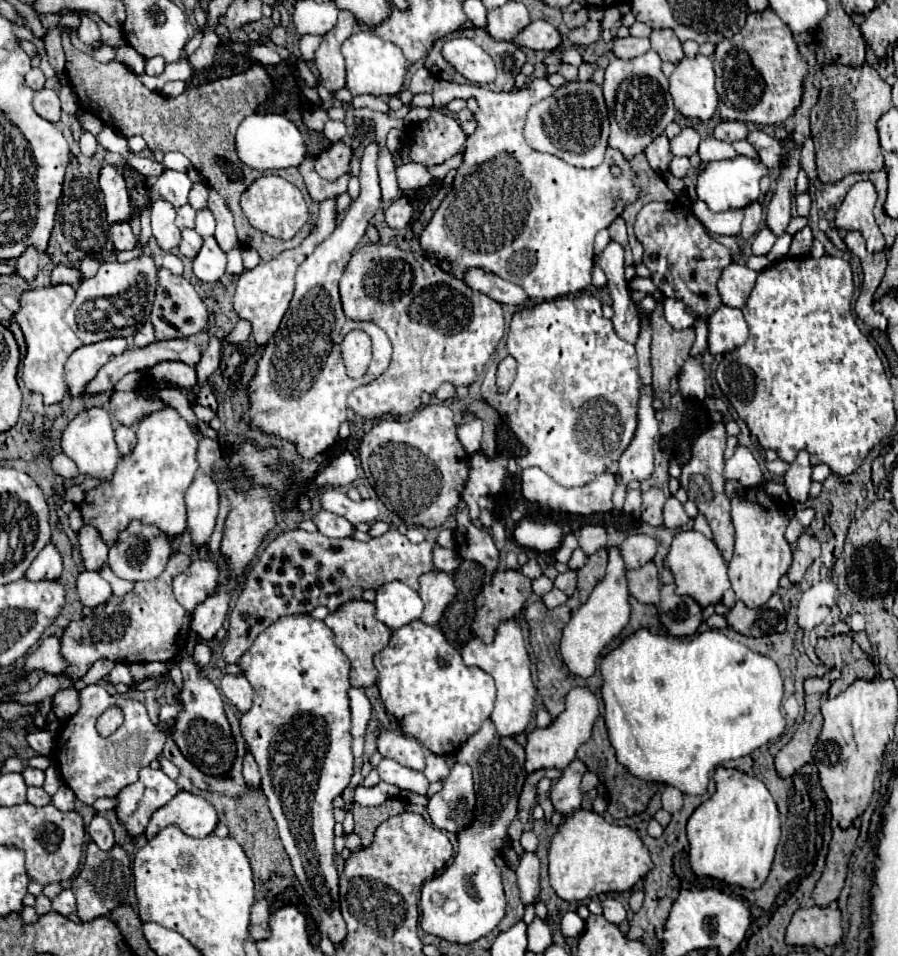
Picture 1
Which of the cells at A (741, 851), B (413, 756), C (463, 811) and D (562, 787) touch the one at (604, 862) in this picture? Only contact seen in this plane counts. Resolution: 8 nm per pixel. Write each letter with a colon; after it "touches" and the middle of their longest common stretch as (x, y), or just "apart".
A: apart
B: apart
C: apart
D: touches (573, 811)

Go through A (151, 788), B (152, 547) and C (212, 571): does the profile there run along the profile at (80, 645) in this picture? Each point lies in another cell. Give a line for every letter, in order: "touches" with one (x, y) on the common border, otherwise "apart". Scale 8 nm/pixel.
A: apart
B: touches (159, 574)
C: touches (173, 592)

